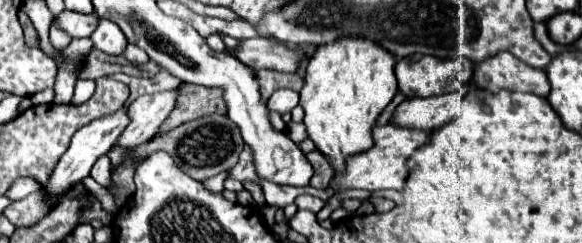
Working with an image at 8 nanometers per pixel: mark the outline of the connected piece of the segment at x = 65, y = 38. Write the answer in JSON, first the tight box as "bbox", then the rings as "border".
{"bbox":[49,26,71,48],"border":[[[51,26],[49,38],[51,38],[51,44],[53,44],[55,48],[67,48],[67,44],[71,42],[71,36],[69,36],[65,30],[61,30],[59,26],[57,26],[57,28]]]}

